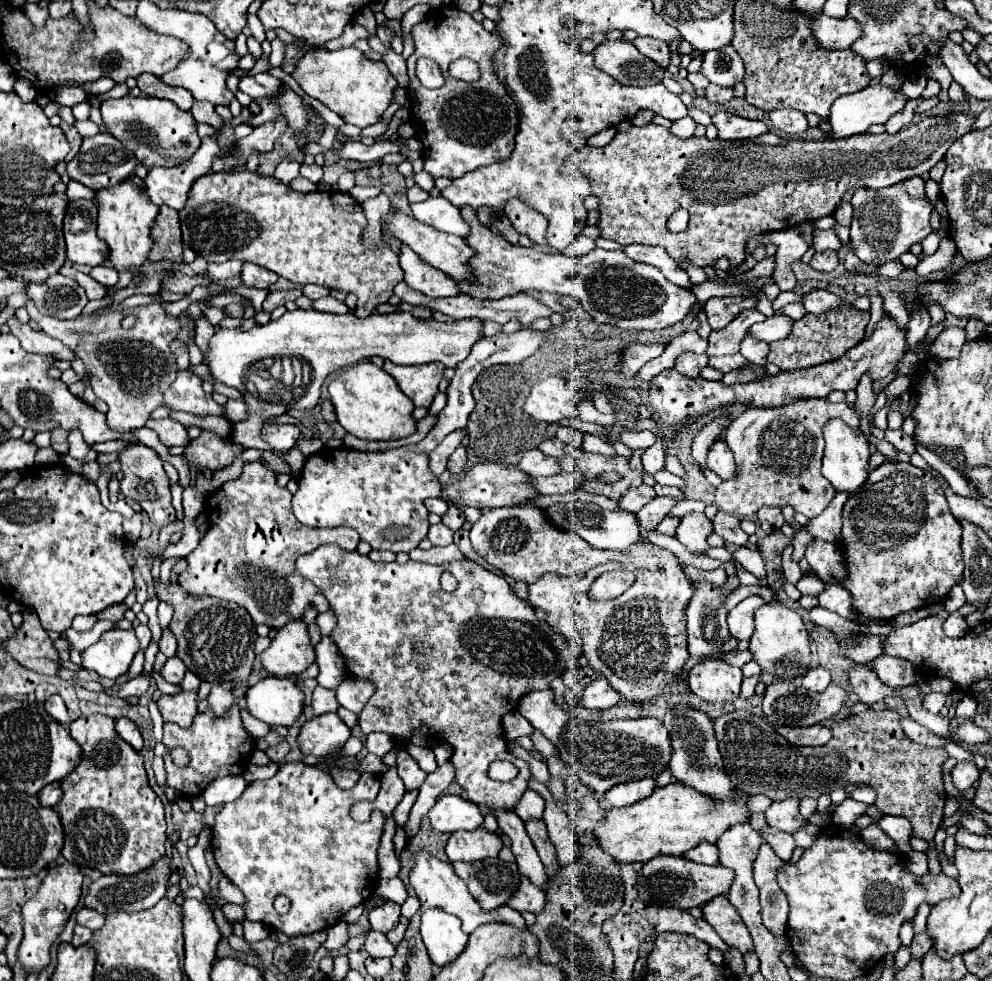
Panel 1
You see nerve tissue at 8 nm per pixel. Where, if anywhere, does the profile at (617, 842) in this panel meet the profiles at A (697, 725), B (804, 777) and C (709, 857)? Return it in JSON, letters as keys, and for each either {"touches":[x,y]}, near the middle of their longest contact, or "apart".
{"A":{"touches":[705,793]},"B":{"touches":[742,791]},"C":{"touches":[698,844]}}

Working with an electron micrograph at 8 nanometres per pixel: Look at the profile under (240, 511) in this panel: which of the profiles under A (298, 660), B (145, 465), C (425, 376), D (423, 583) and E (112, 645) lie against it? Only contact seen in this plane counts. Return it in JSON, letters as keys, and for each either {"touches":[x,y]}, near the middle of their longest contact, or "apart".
{"A":{"touches":[289,621]},"B":"apart","C":"apart","D":{"touches":[308,578]},"E":"apart"}

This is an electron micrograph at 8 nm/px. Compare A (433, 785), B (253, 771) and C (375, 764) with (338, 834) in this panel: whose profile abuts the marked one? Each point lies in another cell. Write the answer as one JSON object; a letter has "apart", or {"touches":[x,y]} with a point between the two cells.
{"A":"apart","B":{"touches":[267,778]},"C":{"touches":[371,772]}}

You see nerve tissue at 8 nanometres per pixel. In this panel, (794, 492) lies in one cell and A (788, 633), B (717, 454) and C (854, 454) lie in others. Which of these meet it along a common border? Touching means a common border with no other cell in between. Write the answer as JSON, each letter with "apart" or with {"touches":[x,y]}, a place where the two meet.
{"A":"apart","B":{"touches":[733,458]},"C":{"touches":[824,446]}}

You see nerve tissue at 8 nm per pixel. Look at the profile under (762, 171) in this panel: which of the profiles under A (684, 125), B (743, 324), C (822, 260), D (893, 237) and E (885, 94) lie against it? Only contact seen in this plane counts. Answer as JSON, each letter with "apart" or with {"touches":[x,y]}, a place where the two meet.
{"A":{"touches":[678,136]},"B":"apart","C":"apart","D":{"touches":[891,185]},"E":{"touches":[847,137]}}

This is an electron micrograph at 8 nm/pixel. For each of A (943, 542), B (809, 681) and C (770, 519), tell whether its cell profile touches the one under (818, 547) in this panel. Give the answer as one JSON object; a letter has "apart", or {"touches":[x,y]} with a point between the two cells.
{"A":{"touches":[843,560]},"B":"apart","C":"apart"}

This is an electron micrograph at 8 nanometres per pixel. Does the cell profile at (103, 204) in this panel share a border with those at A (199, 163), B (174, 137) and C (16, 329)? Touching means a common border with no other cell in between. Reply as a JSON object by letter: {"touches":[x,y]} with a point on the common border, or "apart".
{"A":{"touches":[149,197]},"B":"apart","C":"apart"}

